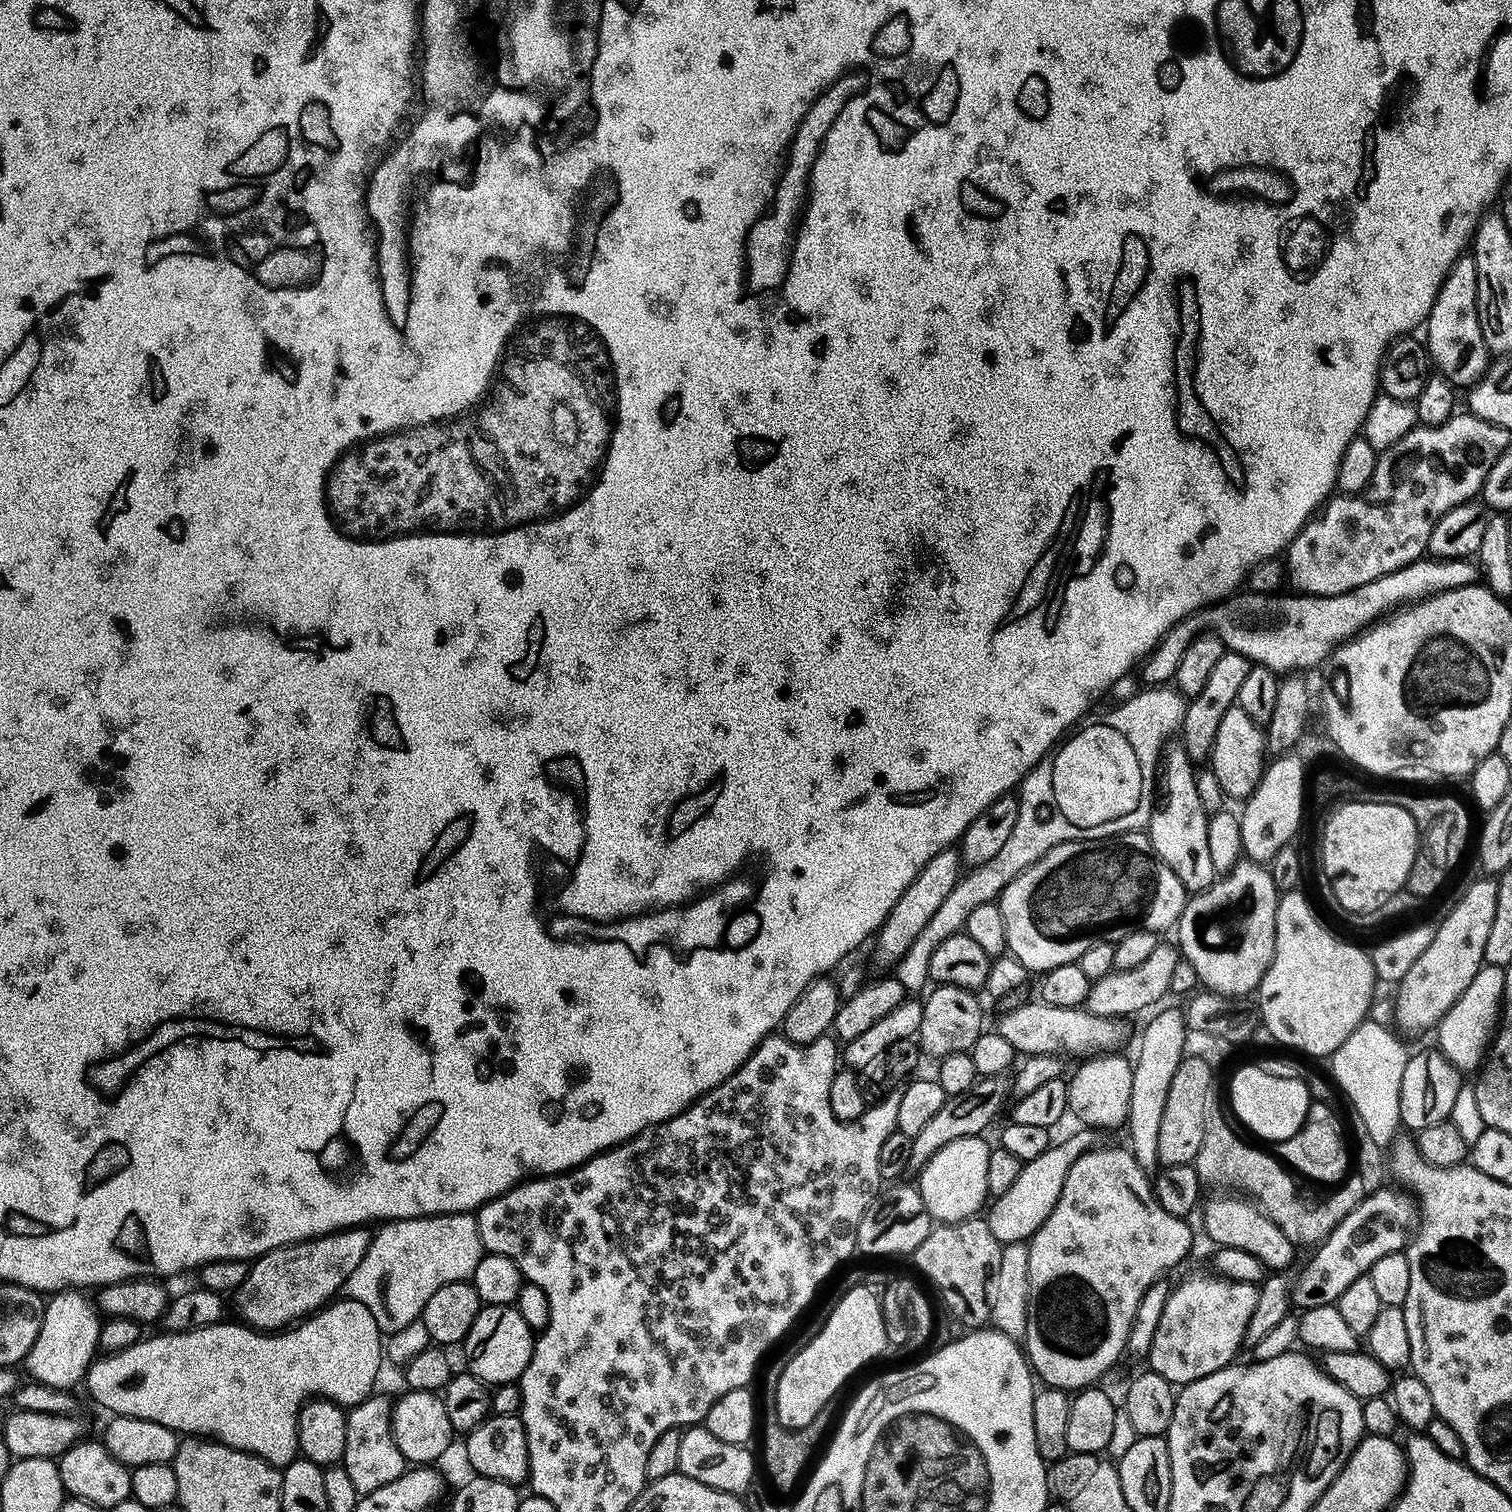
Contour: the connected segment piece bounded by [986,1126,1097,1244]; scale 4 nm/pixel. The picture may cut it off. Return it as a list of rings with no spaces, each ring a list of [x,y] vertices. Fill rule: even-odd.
[[[1086,1126],[1078,1128],[1078,1131],[1058,1144],[1049,1145],[1048,1149],[1037,1158],[1025,1161],[1017,1181],[1010,1186],[1009,1190],[1006,1190],[1005,1194],[995,1197],[991,1203],[992,1208],[990,1206],[987,1209],[989,1212],[986,1212],[990,1230],[1001,1244],[1023,1243],[1031,1239],[1032,1235],[1040,1229],[1042,1222],[1049,1217],[1050,1210],[1054,1208],[1061,1196],[1062,1186],[1065,1185],[1070,1166],[1097,1143],[1096,1136],[1097,1133],[1093,1129]]]

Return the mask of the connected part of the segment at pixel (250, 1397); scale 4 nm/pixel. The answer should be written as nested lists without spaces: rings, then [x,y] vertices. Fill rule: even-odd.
[[[347,1298],[337,1299],[335,1302],[321,1308],[319,1312],[307,1317],[303,1322],[297,1323],[287,1330],[277,1331],[275,1334],[249,1328],[240,1322],[235,1322],[236,1324],[228,1323],[211,1324],[209,1328],[193,1328],[187,1332],[168,1332],[163,1334],[164,1336],[152,1336],[149,1340],[148,1337],[142,1338],[138,1343],[126,1350],[115,1354],[104,1354],[99,1358],[93,1359],[91,1366],[88,1367],[88,1375],[86,1377],[89,1394],[102,1407],[109,1408],[109,1413],[158,1422],[162,1426],[171,1428],[177,1434],[191,1434],[196,1438],[211,1438],[226,1446],[236,1448],[240,1452],[249,1452],[255,1456],[260,1456],[266,1462],[277,1466],[291,1464],[293,1460],[297,1459],[300,1447],[298,1442],[298,1414],[300,1413],[300,1407],[309,1398],[323,1398],[325,1400],[333,1400],[335,1404],[341,1406],[351,1406],[360,1404],[373,1395],[375,1388],[372,1387],[375,1386],[376,1375],[380,1372],[380,1360],[382,1362],[382,1333],[374,1322],[374,1314],[370,1314],[370,1310],[366,1310],[366,1306],[362,1306],[362,1302]]]

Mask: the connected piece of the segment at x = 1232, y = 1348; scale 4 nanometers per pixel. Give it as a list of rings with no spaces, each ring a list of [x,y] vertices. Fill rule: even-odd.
[[[1248,1283],[1245,1288],[1220,1288],[1220,1292],[1180,1292],[1173,1287],[1162,1310],[1158,1330],[1154,1330],[1154,1342],[1146,1357],[1147,1367],[1162,1374],[1162,1378],[1166,1378],[1174,1386],[1189,1384],[1229,1367],[1237,1359],[1236,1351],[1244,1344],[1244,1332],[1248,1329],[1250,1316],[1254,1314],[1257,1291],[1255,1283]],[[1216,1316],[1220,1316],[1220,1328],[1212,1324]]]

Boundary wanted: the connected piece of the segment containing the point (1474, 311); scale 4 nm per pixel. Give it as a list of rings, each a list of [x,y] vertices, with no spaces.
[[[1470,254],[1459,256],[1440,287],[1438,298],[1426,321],[1428,340],[1426,347],[1439,375],[1444,376],[1457,389],[1467,390],[1484,376],[1490,363],[1490,353],[1482,338],[1478,322],[1478,266]]]

